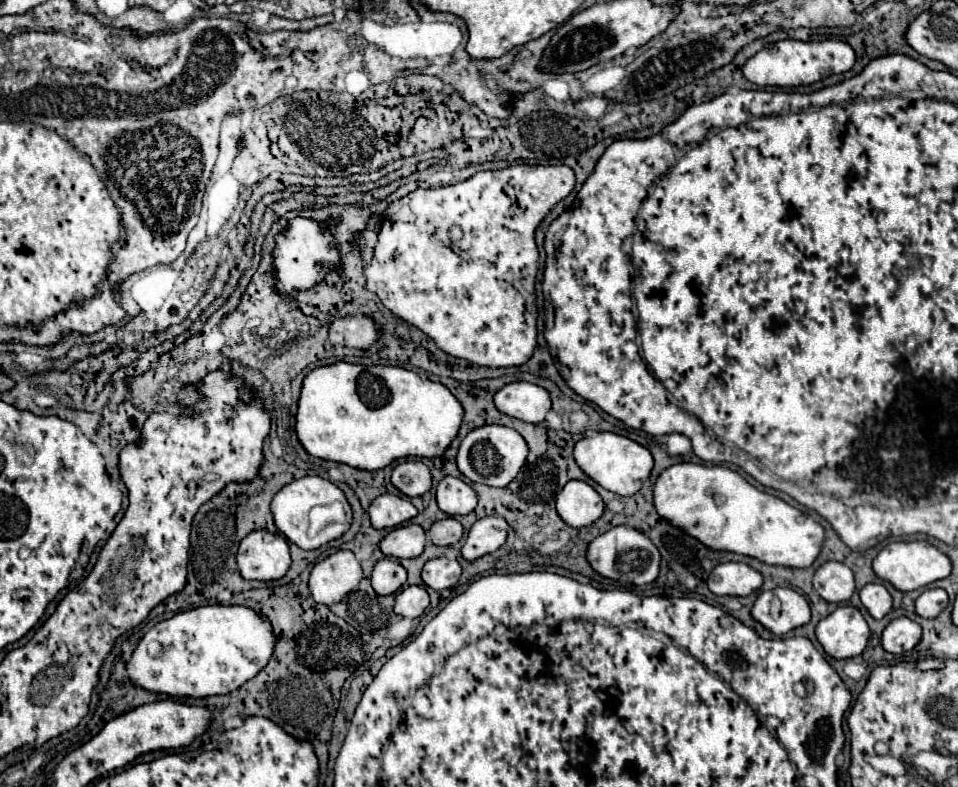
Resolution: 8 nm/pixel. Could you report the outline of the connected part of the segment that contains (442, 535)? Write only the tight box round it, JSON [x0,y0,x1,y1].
[428,518,464,546]

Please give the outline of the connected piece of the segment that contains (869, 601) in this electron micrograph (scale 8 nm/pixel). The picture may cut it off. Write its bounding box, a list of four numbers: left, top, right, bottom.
[860,584,892,620]

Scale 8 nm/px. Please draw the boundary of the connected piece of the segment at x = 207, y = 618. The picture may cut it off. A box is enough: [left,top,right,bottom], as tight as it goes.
[126,606,276,696]

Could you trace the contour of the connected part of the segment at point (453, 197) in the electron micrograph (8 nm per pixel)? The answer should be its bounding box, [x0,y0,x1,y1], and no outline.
[364,164,574,368]

